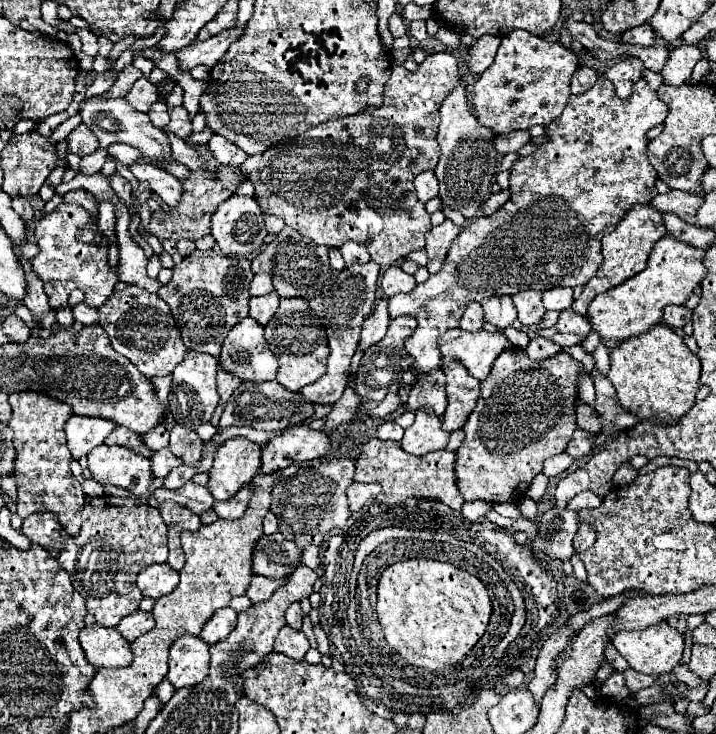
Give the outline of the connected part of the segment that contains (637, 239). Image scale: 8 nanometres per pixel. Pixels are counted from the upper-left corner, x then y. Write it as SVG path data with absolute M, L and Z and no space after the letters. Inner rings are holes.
M634 205L634 209L630 209L626 213L624 221L620 221L620 225L610 235L602 237L604 261L602 261L596 277L590 279L584 285L582 295L571 304L572 310L578 314L586 315L588 303L596 295L606 293L608 289L612 289L612 287L624 283L626 279L634 277L636 273L640 273L646 267L646 261L648 261L648 255L650 255L654 243L664 235L666 235L666 229L664 229L664 223L662 223L662 213L652 209L650 205ZM582 305L586 305L586 307L582 307Z

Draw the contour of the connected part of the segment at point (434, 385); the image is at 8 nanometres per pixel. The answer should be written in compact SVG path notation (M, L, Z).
M442 371L424 373L424 377L418 377L418 381L412 385L408 395L408 409L416 411L420 407L430 405L438 417L444 415L446 409L446 393L444 393L446 377Z

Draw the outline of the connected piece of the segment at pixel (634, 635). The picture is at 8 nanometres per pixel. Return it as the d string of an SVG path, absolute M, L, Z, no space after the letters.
M666 621L646 627L642 631L622 631L618 635L614 635L612 643L632 669L646 673L646 675L660 675L660 673L672 671L680 663L682 651L684 651L682 635L674 627L670 627Z

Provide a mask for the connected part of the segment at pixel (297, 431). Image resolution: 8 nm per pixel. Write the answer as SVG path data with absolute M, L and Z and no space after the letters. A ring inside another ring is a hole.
M296 425L280 431L262 447L262 473L274 473L298 461L310 461L330 451L330 439L308 425Z

